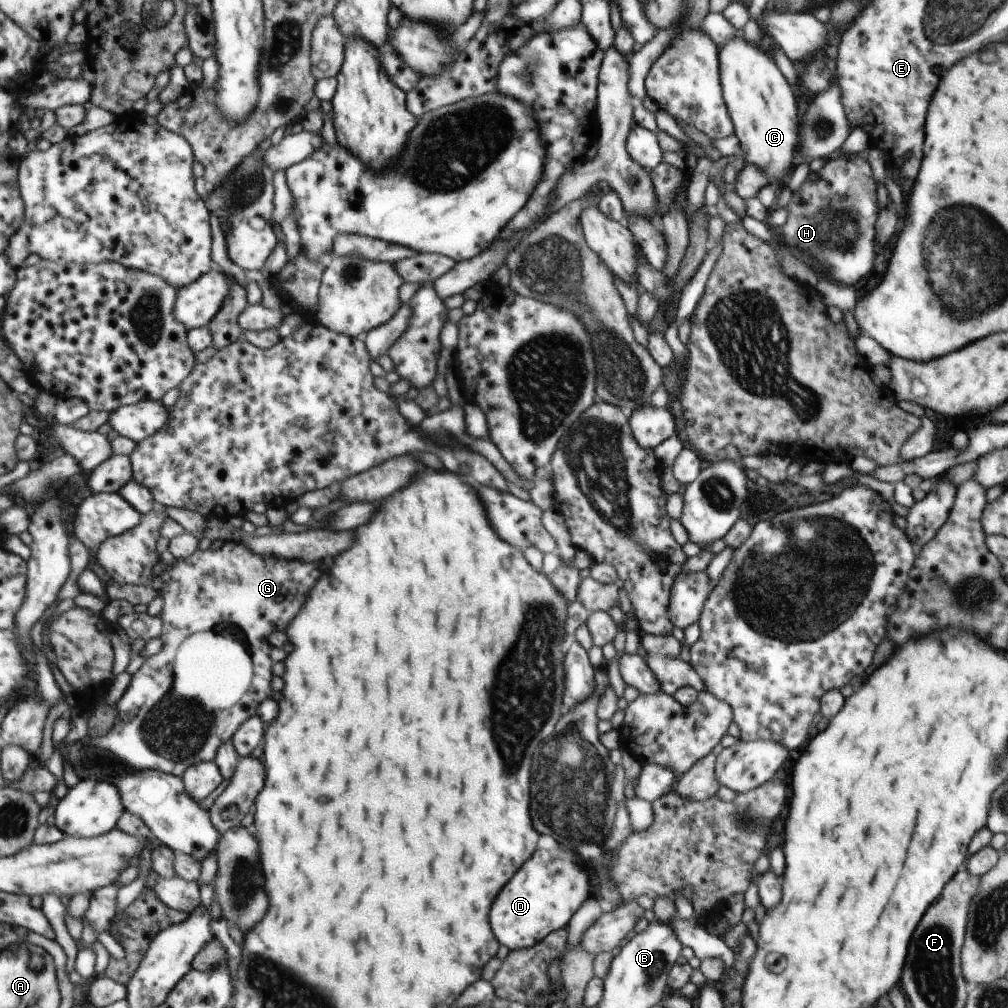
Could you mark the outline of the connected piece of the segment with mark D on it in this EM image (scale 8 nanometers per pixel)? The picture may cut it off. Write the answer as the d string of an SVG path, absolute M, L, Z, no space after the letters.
M546 838L546 846L534 852L492 904L490 928L496 940L509 950L518 950L537 945L550 933L567 930L566 926L578 918L578 910L582 910L590 898L595 898L595 881L596 870L578 850L564 848L557 839Z

